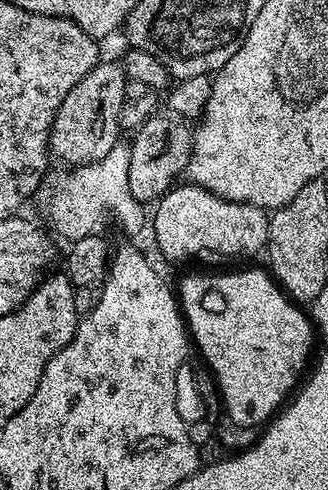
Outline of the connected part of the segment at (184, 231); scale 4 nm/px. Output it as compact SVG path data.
M178 183L158 199L157 213L151 216L152 243L163 250L170 262L189 260L192 256L253 256L268 245L266 209L224 200L197 184L184 183Z

